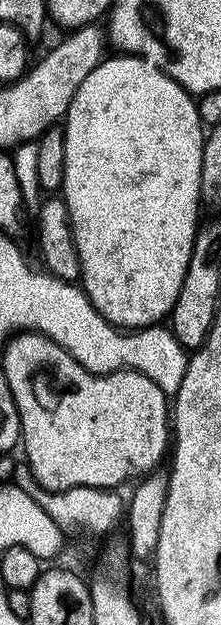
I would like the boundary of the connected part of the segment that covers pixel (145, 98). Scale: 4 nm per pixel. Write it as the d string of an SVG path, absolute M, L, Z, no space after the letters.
M133 56L103 57L102 63L92 72L84 84L72 96L70 107L64 119L64 180L60 197L70 213L70 227L74 229L74 243L78 249L78 259L82 265L80 285L107 322L119 328L141 328L161 323L176 304L180 288L190 267L190 257L194 254L194 240L198 237L198 206L202 202L202 143L204 127L198 115L198 103L187 94L184 87L173 82L160 68L150 62Z

